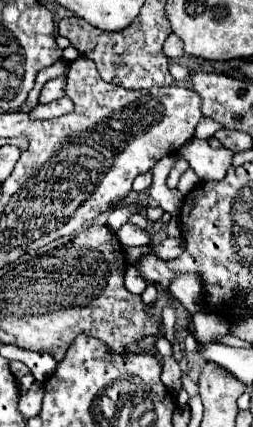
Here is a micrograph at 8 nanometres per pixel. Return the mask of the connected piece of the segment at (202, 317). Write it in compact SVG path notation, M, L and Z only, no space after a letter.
M199 311L193 317L195 321L195 337L199 345L207 345L207 343L217 343L219 337L229 335L229 323L223 321L219 315L215 315L213 311Z

